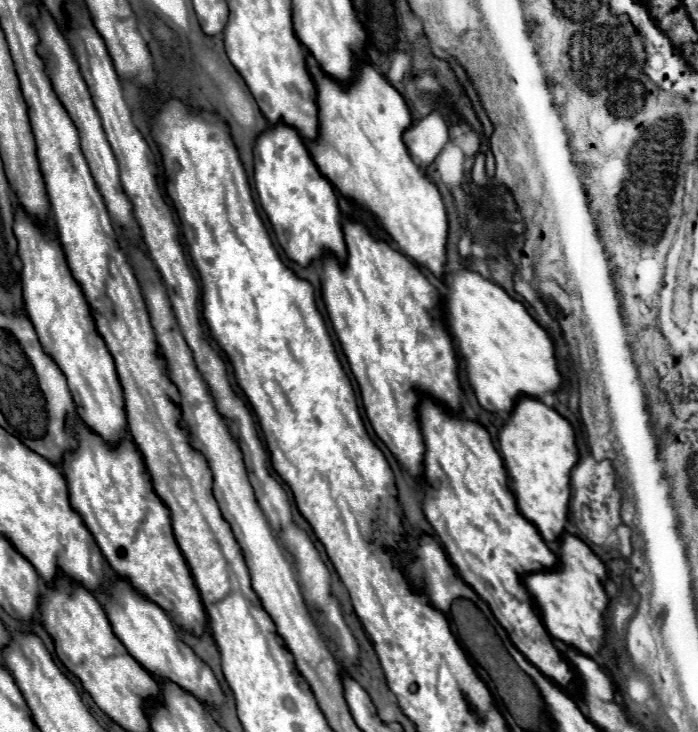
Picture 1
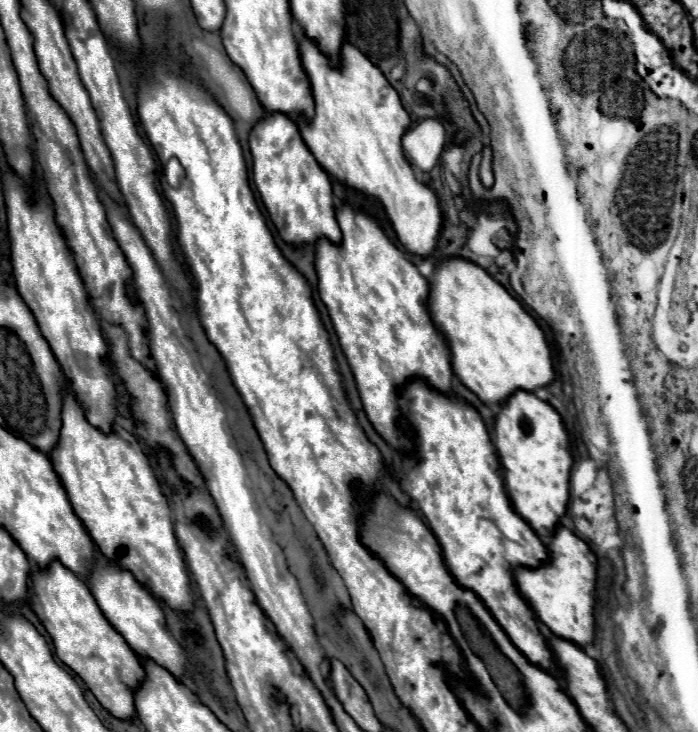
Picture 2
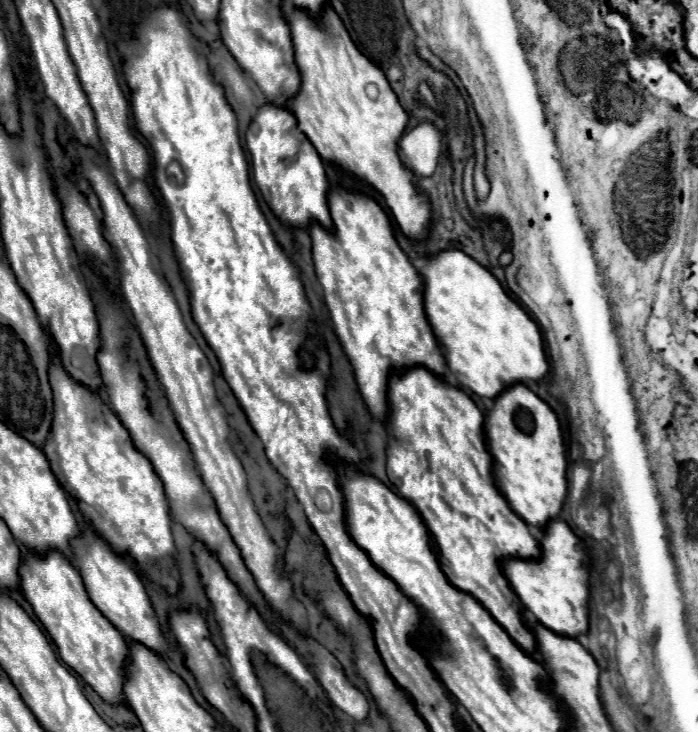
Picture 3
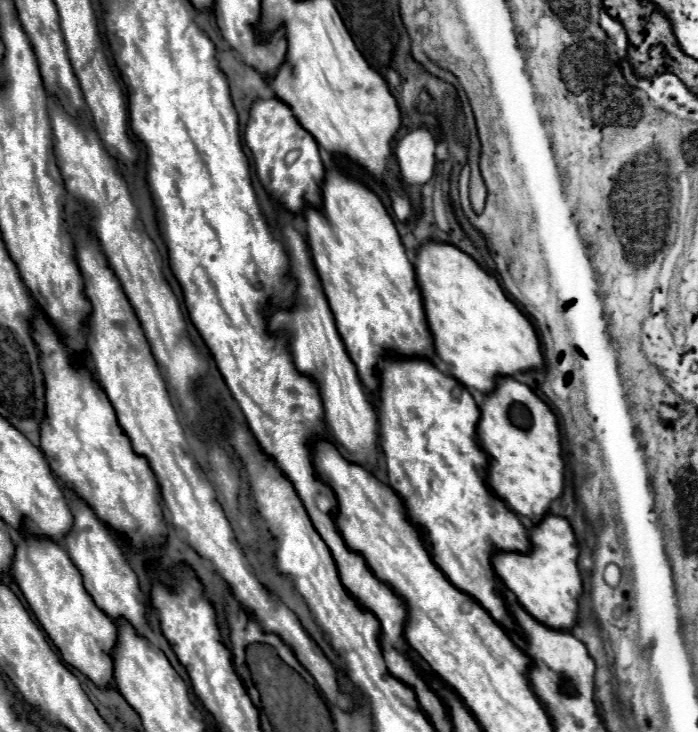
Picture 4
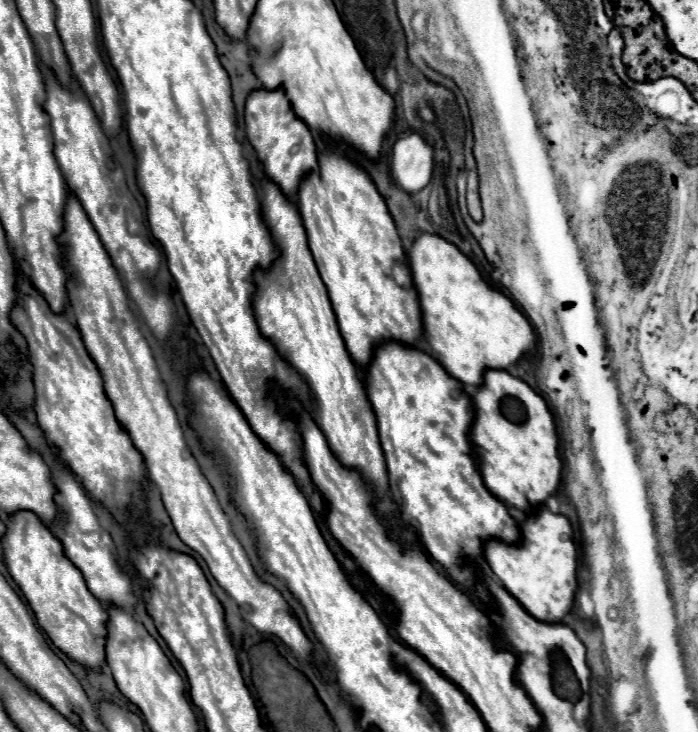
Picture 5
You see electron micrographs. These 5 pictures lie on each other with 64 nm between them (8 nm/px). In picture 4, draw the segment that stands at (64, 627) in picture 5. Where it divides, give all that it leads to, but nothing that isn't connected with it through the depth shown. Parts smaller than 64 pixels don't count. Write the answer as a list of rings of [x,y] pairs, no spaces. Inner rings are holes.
[[[22,534],[22,540],[16,544],[12,574],[62,658],[86,674],[98,688],[114,688],[112,650],[118,642],[118,628],[114,620],[96,608],[68,554],[52,540]]]

